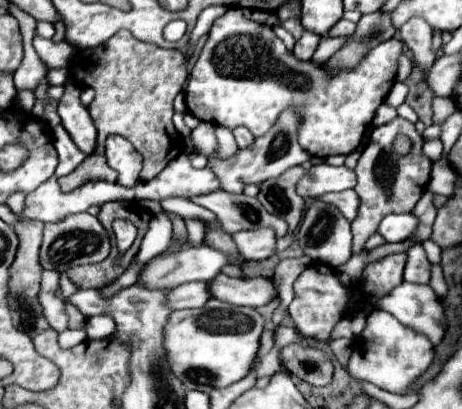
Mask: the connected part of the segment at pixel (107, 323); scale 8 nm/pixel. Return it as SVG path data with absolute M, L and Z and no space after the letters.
M103 314L91 316L91 318L87 318L85 330L87 330L89 338L107 338L115 332L115 322L109 316L103 316Z

